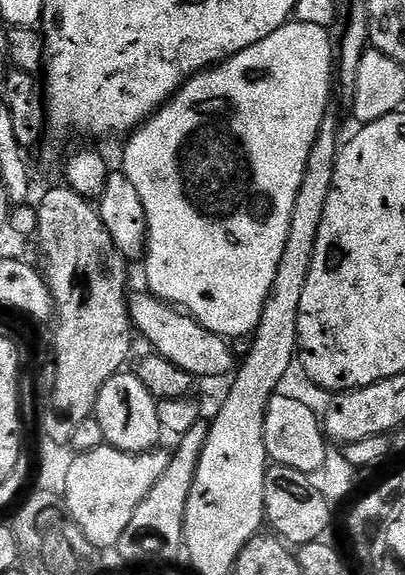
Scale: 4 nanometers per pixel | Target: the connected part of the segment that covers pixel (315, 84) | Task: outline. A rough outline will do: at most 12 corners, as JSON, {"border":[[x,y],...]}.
{"border":[[290,20],[128,134],[148,292],[257,329],[335,41]]}

